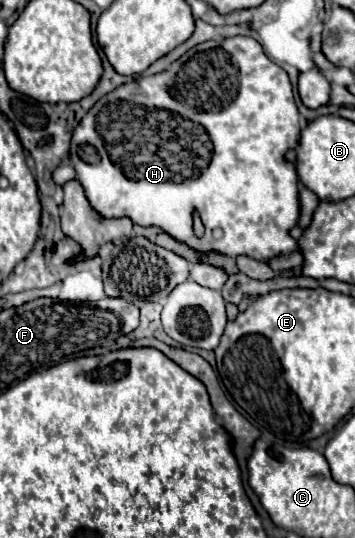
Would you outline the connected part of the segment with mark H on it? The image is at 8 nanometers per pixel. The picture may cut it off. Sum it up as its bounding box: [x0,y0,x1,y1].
[70,37,300,263]

